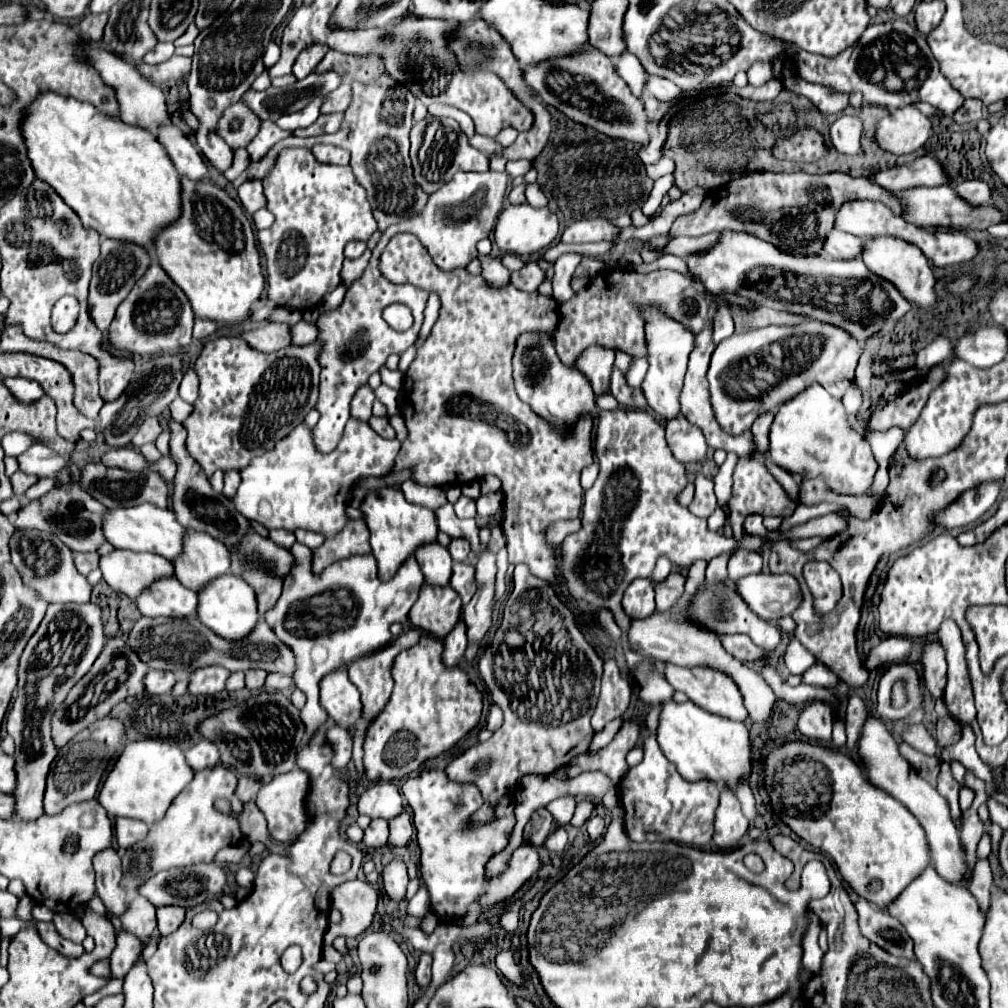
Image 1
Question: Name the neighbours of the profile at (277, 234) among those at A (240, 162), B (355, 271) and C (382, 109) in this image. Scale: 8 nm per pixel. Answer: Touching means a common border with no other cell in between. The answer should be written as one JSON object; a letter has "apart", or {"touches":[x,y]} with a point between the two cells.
{"A":"apart","B":{"touches":[340,270]},"C":{"touches":[366,194]}}

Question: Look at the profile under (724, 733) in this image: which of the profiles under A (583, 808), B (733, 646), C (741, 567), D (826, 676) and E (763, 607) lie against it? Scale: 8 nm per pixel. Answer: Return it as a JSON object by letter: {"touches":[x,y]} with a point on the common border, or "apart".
{"A":"apart","B":"apart","C":"apart","D":"apart","E":"apart"}

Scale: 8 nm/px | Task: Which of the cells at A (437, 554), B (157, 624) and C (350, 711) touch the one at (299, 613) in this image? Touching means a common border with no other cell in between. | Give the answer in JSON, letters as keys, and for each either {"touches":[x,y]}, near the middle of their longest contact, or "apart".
{"A":{"touches":[419,569]},"B":{"touches":[283,642]},"C":{"touches":[318,691]}}

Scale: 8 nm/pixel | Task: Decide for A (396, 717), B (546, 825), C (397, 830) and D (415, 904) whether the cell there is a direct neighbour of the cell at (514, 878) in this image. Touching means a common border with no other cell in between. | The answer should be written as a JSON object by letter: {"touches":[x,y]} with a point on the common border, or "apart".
{"A":{"touches":[411,774]},"B":{"touches":[529,843]},"C":{"touches":[412,819]},"D":{"touches":[428,895]}}

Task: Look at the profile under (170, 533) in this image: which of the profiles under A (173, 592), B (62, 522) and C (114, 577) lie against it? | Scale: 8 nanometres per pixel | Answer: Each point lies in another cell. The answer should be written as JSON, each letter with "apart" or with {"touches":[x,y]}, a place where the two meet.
{"A":"apart","B":{"touches":[102,526]},"C":{"touches":[145,551]}}

